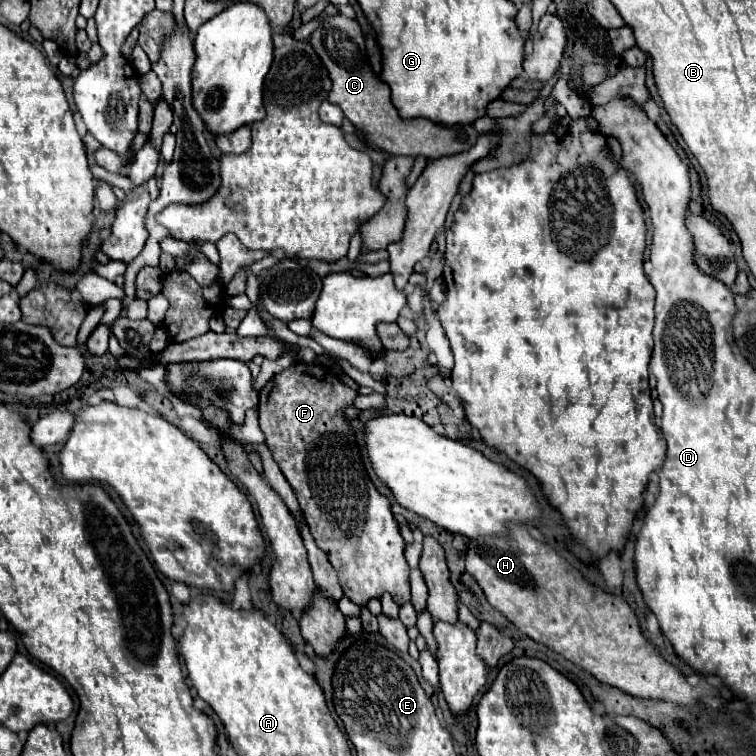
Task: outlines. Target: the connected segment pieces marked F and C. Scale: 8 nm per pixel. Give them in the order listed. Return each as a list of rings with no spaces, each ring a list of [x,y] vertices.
[[[293,363],[293,367],[275,375],[259,393],[259,425],[267,437],[273,459],[279,463],[285,479],[293,487],[299,507],[307,519],[311,535],[317,545],[329,555],[331,565],[339,575],[343,593],[355,603],[365,605],[371,597],[391,593],[397,605],[411,599],[409,591],[409,565],[403,557],[405,541],[399,525],[391,513],[389,499],[383,497],[373,485],[365,465],[361,447],[357,445],[355,431],[351,429],[345,409],[353,405],[357,391],[339,381],[339,377],[325,367],[313,363]]]
[[[343,15],[329,19],[309,37],[309,43],[315,47],[323,65],[329,71],[329,77],[333,79],[329,101],[341,107],[341,111],[355,125],[355,129],[365,135],[367,143],[373,143],[383,151],[389,151],[389,155],[411,155],[411,157],[425,155],[427,159],[439,159],[445,155],[467,151],[477,141],[479,133],[473,129],[473,125],[445,127],[441,123],[433,123],[423,117],[401,119],[389,99],[387,85],[381,81],[379,75],[373,73],[369,65],[365,51],[365,37],[355,19],[347,19]]]

